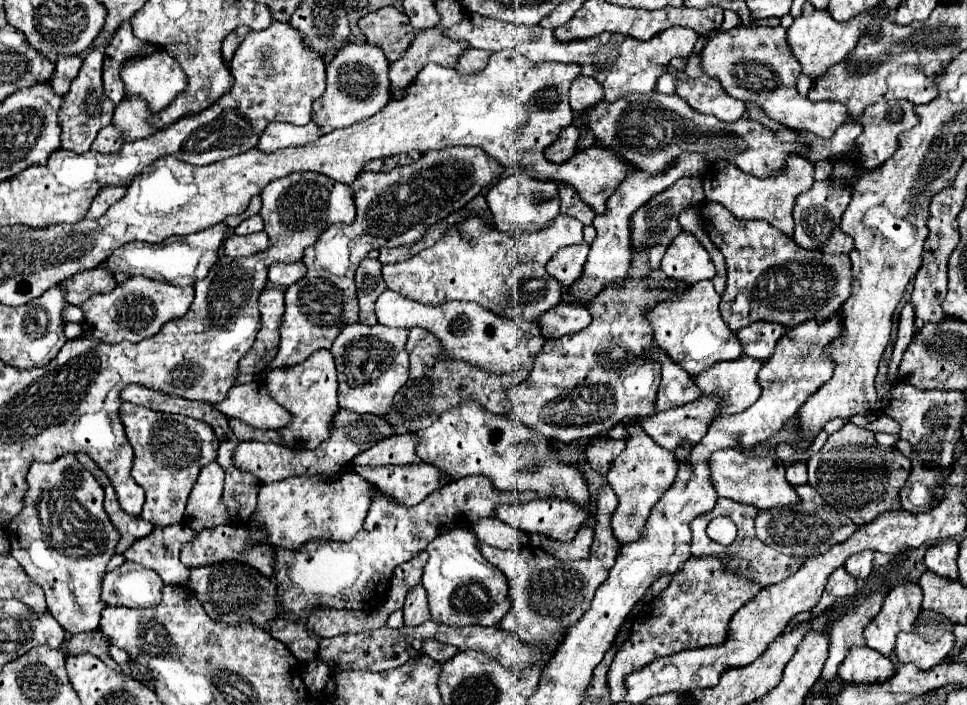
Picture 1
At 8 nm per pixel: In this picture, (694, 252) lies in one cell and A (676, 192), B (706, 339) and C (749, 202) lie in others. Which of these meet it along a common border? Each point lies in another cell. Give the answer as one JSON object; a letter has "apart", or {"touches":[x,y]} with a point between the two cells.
{"A":{"touches":[667,247]},"B":{"touches":[700,280]},"C":"apart"}

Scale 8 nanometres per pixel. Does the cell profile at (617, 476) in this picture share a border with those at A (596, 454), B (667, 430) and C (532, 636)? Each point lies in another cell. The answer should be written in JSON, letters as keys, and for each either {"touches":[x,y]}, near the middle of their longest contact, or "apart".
{"A":{"touches":[616,456]},"B":{"touches":[652,438]},"C":{"touches":[613,513]}}

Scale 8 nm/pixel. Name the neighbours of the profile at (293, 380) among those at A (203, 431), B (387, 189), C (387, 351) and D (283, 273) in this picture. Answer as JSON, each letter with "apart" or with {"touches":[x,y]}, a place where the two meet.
{"A":"apart","B":{"touches":[297,363]},"C":{"touches":[336,377]},"D":"apart"}

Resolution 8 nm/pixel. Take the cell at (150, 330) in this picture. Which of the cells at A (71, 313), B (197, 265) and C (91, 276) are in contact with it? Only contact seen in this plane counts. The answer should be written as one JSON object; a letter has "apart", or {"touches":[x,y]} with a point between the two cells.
{"A":{"touches":[84,315]},"B":{"touches":[161,281]},"C":{"touches":[98,293]}}

